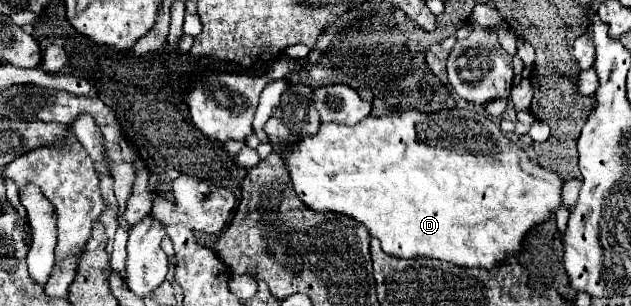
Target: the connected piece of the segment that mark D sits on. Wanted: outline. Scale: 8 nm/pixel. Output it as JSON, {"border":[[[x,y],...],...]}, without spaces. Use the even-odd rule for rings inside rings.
{"border":[[[446,109],[440,113],[420,113],[420,111],[404,111],[398,115],[384,115],[384,117],[366,117],[362,119],[358,125],[350,127],[350,125],[342,125],[342,123],[322,123],[316,135],[310,137],[300,137],[294,145],[290,145],[290,149],[282,149],[280,151],[284,167],[290,173],[290,183],[292,189],[296,191],[296,195],[302,199],[302,203],[316,211],[316,213],[342,213],[352,217],[354,221],[362,223],[372,237],[376,237],[382,245],[382,251],[394,257],[434,257],[434,259],[444,259],[450,261],[454,265],[460,267],[484,267],[490,269],[496,263],[500,263],[502,259],[506,259],[512,253],[520,251],[520,243],[526,235],[526,231],[530,227],[534,227],[534,223],[542,223],[542,219],[546,219],[546,215],[552,215],[556,207],[562,205],[560,201],[560,193],[562,193],[562,179],[558,179],[558,175],[554,175],[552,171],[540,167],[540,165],[532,165],[532,161],[528,159],[528,155],[522,151],[522,147],[518,143],[510,143],[510,139],[506,139],[500,131],[500,127],[496,127],[494,121],[490,121],[488,117],[472,111],[472,109]]]}

